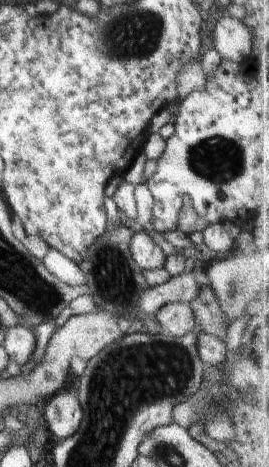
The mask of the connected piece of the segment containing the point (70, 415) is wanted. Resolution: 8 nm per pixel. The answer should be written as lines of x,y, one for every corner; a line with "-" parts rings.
65,389
48,398
45,403
43,416
47,422
46,428
55,436
66,439
79,430
83,411
75,393

